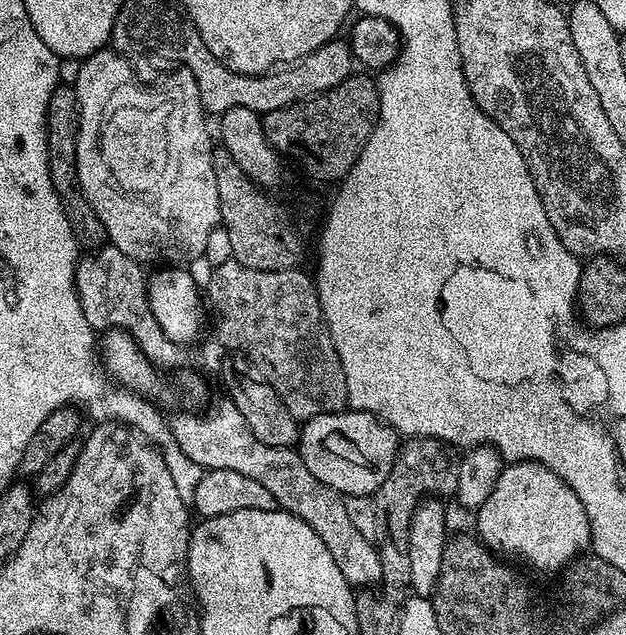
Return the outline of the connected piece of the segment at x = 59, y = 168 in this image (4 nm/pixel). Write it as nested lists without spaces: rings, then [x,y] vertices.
[[[60,84],[53,91],[47,108],[47,154],[49,155],[49,175],[57,195],[61,199],[61,207],[65,211],[65,219],[69,219],[69,227],[73,227],[73,235],[84,250],[102,249],[108,244],[105,223],[97,219],[97,211],[85,199],[79,188],[79,176],[75,166],[77,155],[77,131],[79,130],[79,104],[74,88],[70,84]]]

